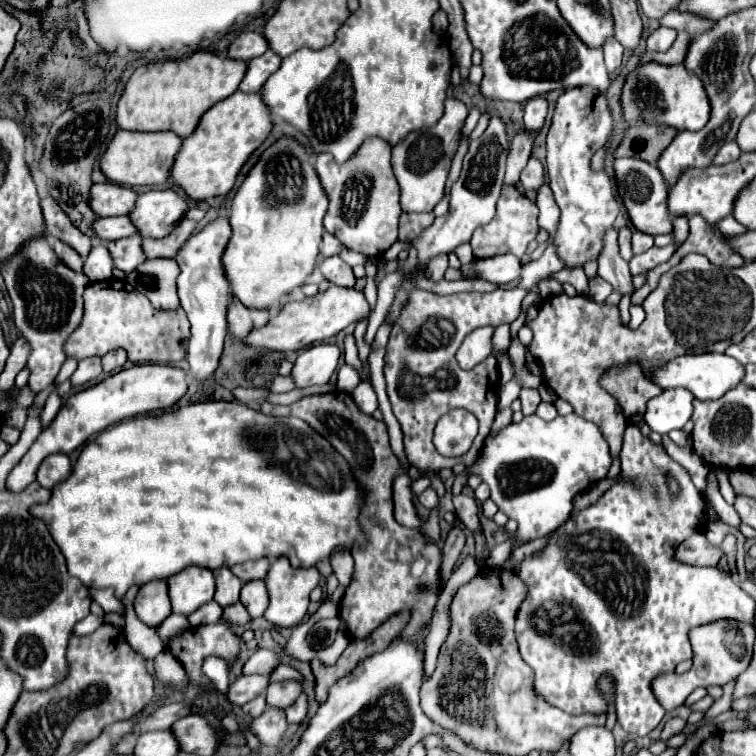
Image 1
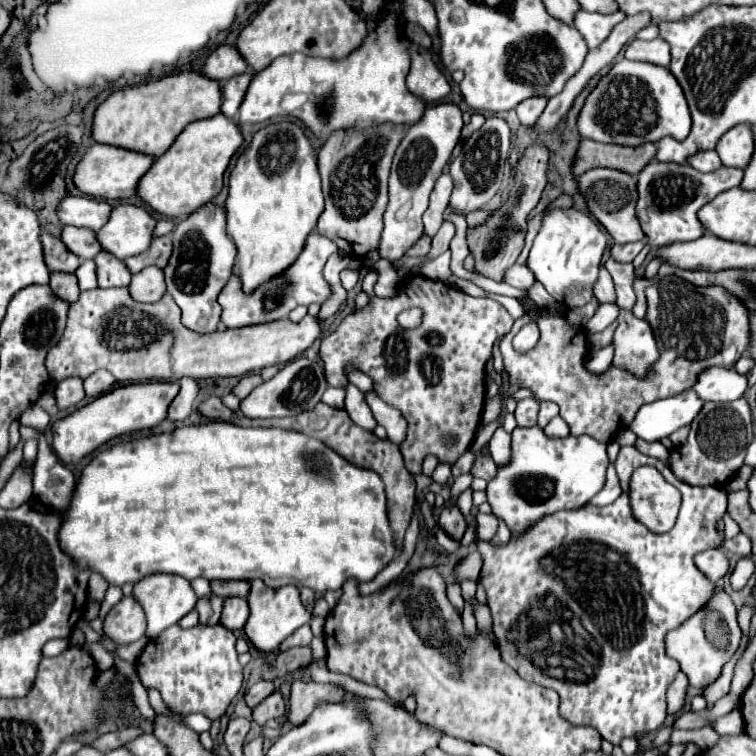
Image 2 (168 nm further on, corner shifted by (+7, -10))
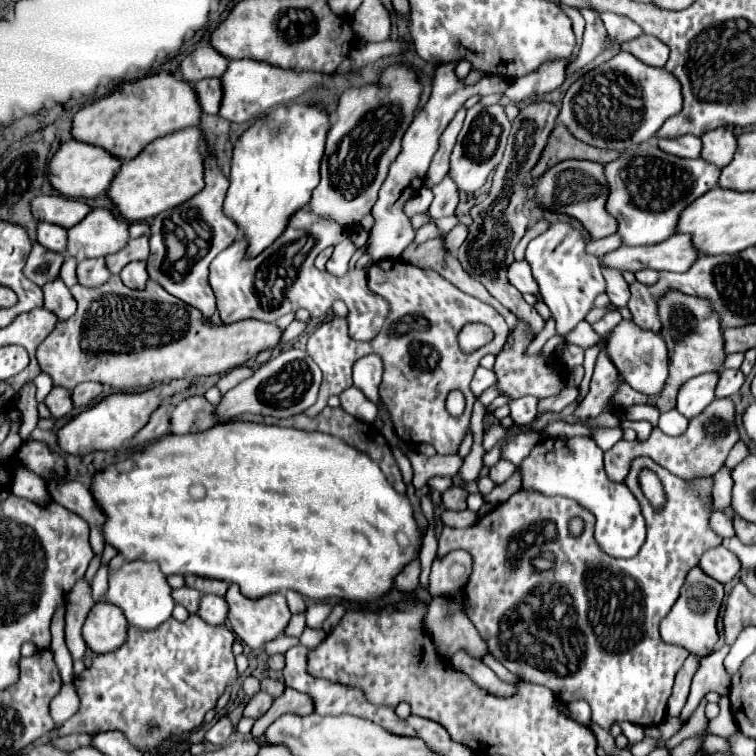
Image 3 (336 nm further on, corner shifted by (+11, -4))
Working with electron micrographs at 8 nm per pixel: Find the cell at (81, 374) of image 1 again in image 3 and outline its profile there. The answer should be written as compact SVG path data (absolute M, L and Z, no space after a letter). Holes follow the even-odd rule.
M53 386L53 390L49 392L49 396L45 398L47 408L51 410L53 418L61 418L65 414L69 414L73 410L73 400L71 400L71 390L61 388L61 386Z

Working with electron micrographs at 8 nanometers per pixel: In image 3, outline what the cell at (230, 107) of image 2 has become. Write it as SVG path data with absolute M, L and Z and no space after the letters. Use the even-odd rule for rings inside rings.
M207 78L195 84L201 108L205 114L219 114L221 108L221 80L219 78Z

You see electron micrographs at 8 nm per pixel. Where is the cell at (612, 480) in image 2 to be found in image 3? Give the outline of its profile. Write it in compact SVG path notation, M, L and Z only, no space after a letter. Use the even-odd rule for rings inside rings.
M715 398L701 414L689 420L689 428L685 434L671 438L663 434L659 428L653 428L647 442L617 442L611 450L604 453L604 469L613 482L623 482L623 478L629 472L629 464L637 456L651 456L667 468L671 474L677 474L681 478L703 478L713 476L721 470L725 464L731 448L739 442L739 430L735 424L735 404L731 398Z

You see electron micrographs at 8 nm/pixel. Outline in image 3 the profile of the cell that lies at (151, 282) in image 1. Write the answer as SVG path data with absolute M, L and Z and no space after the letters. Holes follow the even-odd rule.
M131 262L123 268L121 272L121 280L127 288L133 288L133 290L141 290L145 288L147 280L149 280L149 274L147 274L147 268L145 268L145 262Z

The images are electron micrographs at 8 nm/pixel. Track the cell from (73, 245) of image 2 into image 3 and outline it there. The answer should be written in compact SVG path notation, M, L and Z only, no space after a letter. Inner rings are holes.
M41 222L37 228L37 242L43 244L45 248L53 250L53 252L65 252L65 232L61 226L57 224L49 224L49 222Z

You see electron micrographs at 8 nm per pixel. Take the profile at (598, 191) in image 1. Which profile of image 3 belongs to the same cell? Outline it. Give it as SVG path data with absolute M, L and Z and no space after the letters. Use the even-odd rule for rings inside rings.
M557 222L531 240L525 250L525 260L531 266L545 304L551 308L551 316L557 322L557 334L561 338L587 316L587 312L593 308L595 296L605 292L599 258L589 256L585 252L585 244L587 232L583 228L575 228L571 222Z

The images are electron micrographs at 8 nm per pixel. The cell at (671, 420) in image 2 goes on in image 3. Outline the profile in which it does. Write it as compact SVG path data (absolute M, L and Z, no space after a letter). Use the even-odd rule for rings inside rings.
M701 374L685 382L677 394L677 410L685 418L697 416L713 398L713 390L717 384L717 374Z

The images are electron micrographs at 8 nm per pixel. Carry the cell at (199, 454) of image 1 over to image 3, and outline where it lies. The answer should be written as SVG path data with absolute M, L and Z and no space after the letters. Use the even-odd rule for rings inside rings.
M223 422L209 430L195 432L195 434L165 434L163 438L151 442L147 448L133 452L133 458L125 458L123 462L111 464L109 468L97 472L91 480L91 494L107 516L103 524L103 540L105 544L113 546L119 554L123 554L125 562L129 560L157 560L161 570L171 574L195 574L225 582L237 582L241 590L245 590L247 598L261 598L273 592L295 590L313 600L327 600L339 598L349 602L369 602L385 594L395 574L411 562L415 552L419 550L419 532L413 518L411 504L407 496L401 496L393 490L387 482L385 474L367 454L359 452L357 448L345 444L343 440L321 434L321 432L305 432L295 428L281 428L281 426L267 426L267 424L253 424L253 422ZM405 530L405 546L399 542L399 534Z

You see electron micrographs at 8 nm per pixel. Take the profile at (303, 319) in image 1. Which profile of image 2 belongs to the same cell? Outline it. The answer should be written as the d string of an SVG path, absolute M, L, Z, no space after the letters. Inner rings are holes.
M95 288L89 292L81 292L79 302L69 308L67 328L61 340L47 352L45 366L55 384L65 378L77 376L81 380L89 378L93 372L105 368L109 370L117 382L179 382L181 378L189 376L195 380L201 378L229 378L229 376L245 376L253 370L261 370L265 366L285 366L295 356L303 354L317 338L321 336L321 324L313 316L305 316L299 324L289 320L279 322L265 322L225 332L213 334L197 334L181 324L181 310L171 298L165 294L159 302L141 304L135 302L127 288Z

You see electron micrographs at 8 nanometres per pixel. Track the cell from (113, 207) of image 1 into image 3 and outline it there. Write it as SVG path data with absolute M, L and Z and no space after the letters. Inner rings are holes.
M41 194L31 200L31 210L33 210L33 216L41 222L73 228L73 224L81 222L91 212L91 206L85 204L83 200L65 198L61 194L51 194L51 196Z

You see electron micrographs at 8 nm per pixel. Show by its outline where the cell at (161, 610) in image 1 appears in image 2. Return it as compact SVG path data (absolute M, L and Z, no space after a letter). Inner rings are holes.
M123 596L105 616L103 634L115 644L129 644L145 636L145 612L133 602L133 596Z

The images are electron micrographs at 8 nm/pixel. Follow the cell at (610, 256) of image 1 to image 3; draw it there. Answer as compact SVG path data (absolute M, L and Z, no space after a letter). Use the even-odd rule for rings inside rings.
M621 320L607 338L607 354L611 356L619 376L641 394L661 392L667 378L667 346L657 332L637 328L633 320Z

